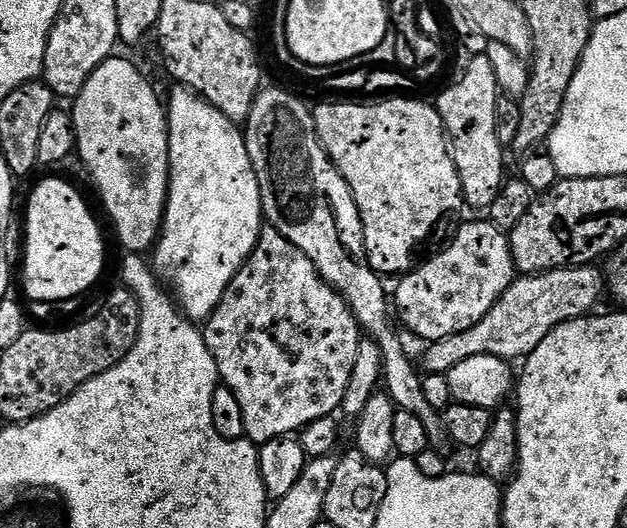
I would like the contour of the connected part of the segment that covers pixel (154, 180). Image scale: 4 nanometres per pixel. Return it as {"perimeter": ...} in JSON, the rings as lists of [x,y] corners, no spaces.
{"perimeter":[[[111,57],[105,60],[100,67],[94,69],[92,76],[86,81],[85,87],[81,89],[70,107],[72,124],[76,130],[76,151],[82,162],[88,166],[88,171],[92,174],[92,179],[96,182],[96,187],[100,190],[100,199],[104,202],[104,207],[108,210],[108,215],[112,218],[112,223],[116,226],[116,235],[120,238],[120,243],[128,253],[144,253],[144,250],[151,248],[160,238],[162,224],[164,221],[164,212],[168,206],[168,116],[166,114],[165,104],[162,99],[156,96],[156,91],[150,84],[144,80],[144,75],[128,59],[118,59]]]}

